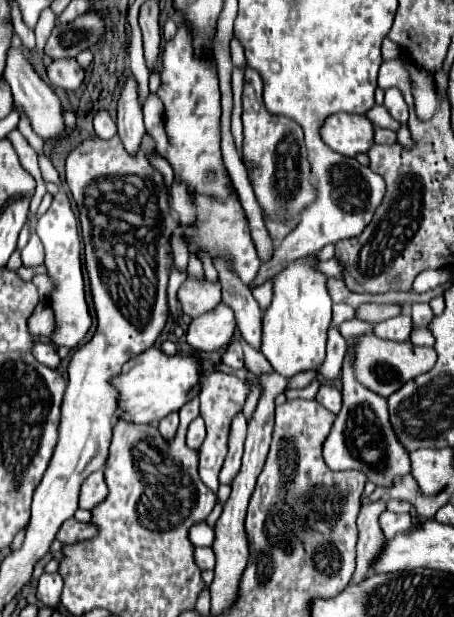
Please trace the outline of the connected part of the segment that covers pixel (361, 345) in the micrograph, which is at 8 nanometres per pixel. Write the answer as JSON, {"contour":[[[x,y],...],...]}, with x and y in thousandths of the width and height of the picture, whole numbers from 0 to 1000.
{"contour":[[[791,541],[764,548],[764,567],[778,571],[773,593],[782,603],[782,613],[826,639],[857,645],[866,635],[874,635],[892,619],[910,616],[919,606],[932,606],[954,596],[963,574],[954,564],[941,561],[910,561],[905,554],[866,554],[848,548],[830,548],[826,541]]]}

